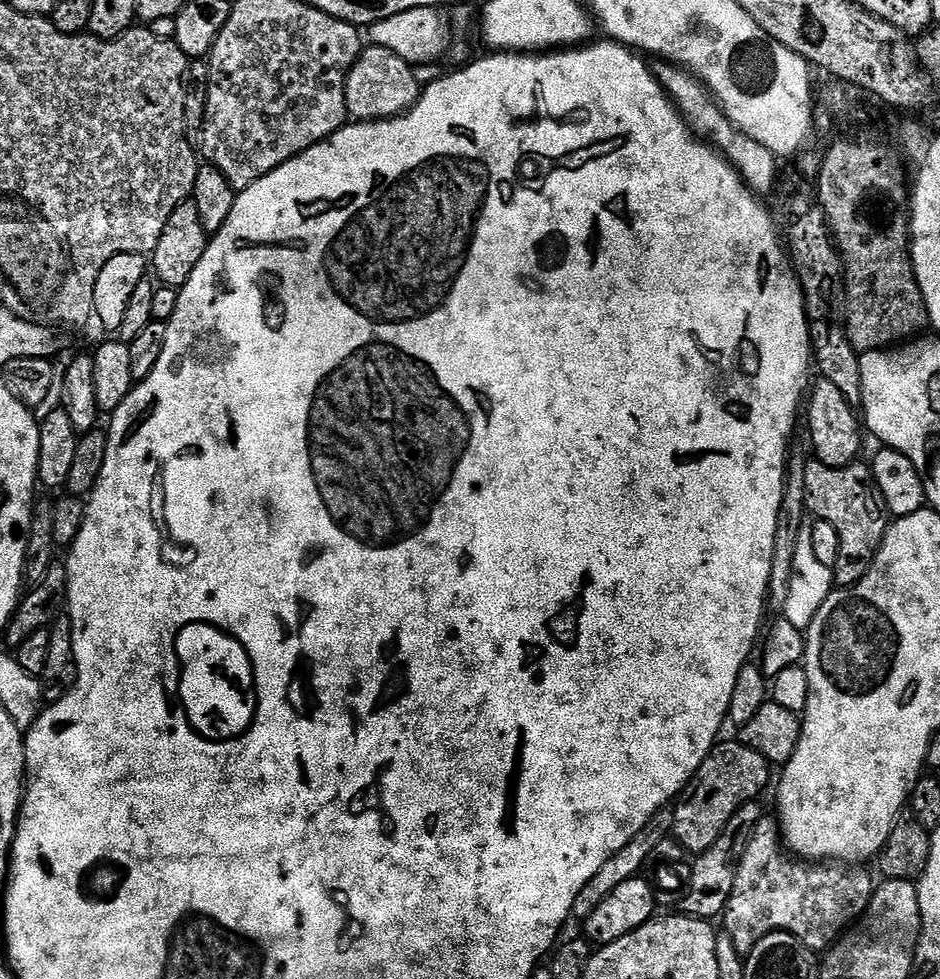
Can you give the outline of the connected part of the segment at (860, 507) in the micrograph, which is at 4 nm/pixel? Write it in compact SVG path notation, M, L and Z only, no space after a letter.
M815 458L809 459L805 466L805 502L807 511L817 520L830 522L838 534L838 562L834 569L834 580L839 587L851 588L870 570L874 558L884 541L884 535L890 523L888 507L872 477L871 467L867 463L847 464L844 468L826 466Z

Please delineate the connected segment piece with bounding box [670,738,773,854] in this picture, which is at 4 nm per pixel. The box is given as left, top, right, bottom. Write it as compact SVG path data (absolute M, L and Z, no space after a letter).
M736 738L726 740L717 743L706 762L702 762L694 778L671 805L670 836L684 847L685 853L699 854L710 850L710 846L714 846L714 842L722 838L726 822L730 822L730 818L738 814L740 807L763 797L764 787L772 776L773 769L768 760L758 754L758 750L750 750L750 746L741 744Z

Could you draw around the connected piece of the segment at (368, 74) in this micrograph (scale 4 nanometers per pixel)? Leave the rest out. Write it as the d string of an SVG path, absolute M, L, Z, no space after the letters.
M368 46L360 53L360 57L354 62L354 66L348 72L346 82L346 106L349 117L356 122L367 122L369 120L391 120L393 116L403 116L408 112L420 98L422 86L418 78L414 78L414 67L403 61L394 54L393 50Z

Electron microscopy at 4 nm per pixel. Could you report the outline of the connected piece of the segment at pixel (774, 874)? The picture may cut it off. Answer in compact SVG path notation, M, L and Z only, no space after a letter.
M761 815L754 830L748 833L748 841L744 847L742 858L736 867L734 890L730 894L730 902L726 902L722 917L723 935L734 942L734 950L742 958L748 957L752 947L763 936L771 932L788 932L820 954L832 947L837 939L843 937L864 915L874 891L874 879L868 872L863 872L860 866L845 866L840 862L804 863L793 858L786 851L786 845L780 835L780 826L775 815Z

